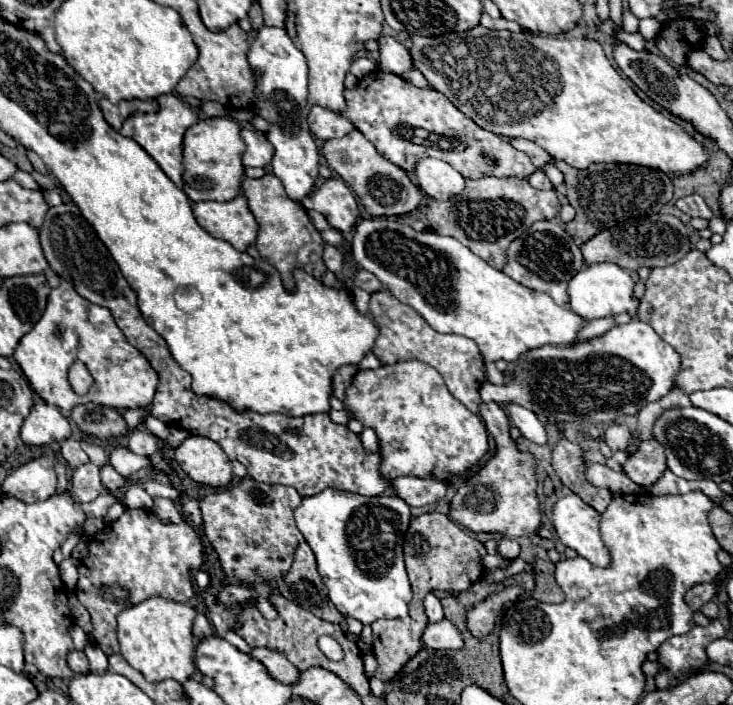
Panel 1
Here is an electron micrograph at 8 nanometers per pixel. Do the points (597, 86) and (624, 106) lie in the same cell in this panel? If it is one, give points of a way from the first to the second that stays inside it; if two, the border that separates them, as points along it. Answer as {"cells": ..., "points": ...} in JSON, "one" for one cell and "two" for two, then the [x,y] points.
{"cells":"one","points":[[611,96]]}

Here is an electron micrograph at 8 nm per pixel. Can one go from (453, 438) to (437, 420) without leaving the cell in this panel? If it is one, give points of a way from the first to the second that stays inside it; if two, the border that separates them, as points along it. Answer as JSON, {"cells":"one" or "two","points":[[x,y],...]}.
{"cells":"one","points":[[452,424]]}

